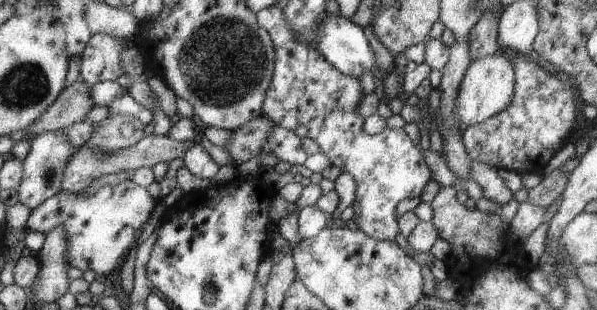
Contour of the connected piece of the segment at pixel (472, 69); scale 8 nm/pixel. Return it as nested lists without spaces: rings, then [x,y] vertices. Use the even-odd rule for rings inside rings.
[[[494,54],[470,62],[461,81],[455,105],[460,121],[466,127],[486,121],[489,117],[509,107],[514,92],[515,71],[508,59]]]

